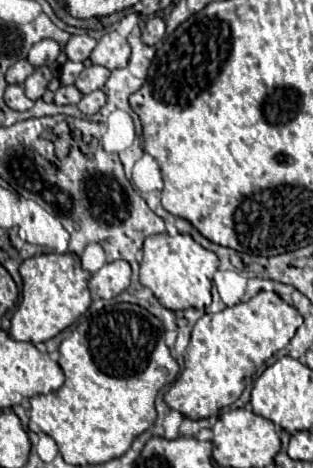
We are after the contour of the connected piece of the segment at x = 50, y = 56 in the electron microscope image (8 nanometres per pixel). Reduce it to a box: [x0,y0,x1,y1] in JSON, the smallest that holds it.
[27,40,61,68]

